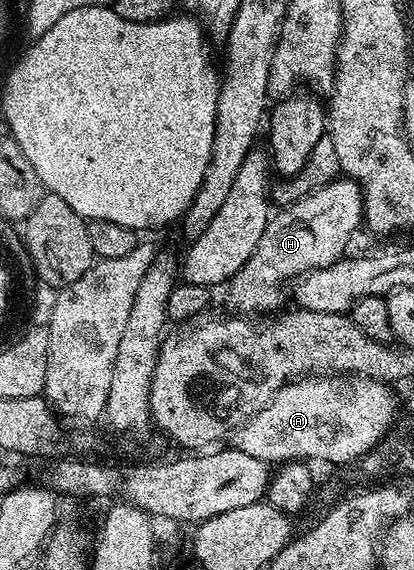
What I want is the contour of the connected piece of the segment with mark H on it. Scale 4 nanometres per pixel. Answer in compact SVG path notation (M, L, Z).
M337 179L281 210L269 216L266 231L262 231L262 239L254 247L254 255L227 282L228 305L232 308L229 310L237 314L272 315L283 310L286 293L280 290L280 285L287 286L312 269L341 260L346 253L344 248L352 241L352 232L361 228L364 220L364 197L355 181Z

